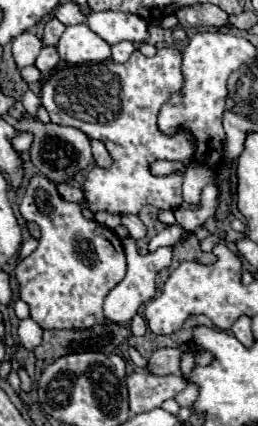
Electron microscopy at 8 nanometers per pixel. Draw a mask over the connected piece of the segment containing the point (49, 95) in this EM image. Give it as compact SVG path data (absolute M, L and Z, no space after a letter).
M160 49L154 57L144 57L140 51L134 51L134 55L126 63L114 63L114 61L102 61L102 63L84 63L76 67L66 67L56 71L46 85L42 87L42 105L48 111L50 119L56 125L70 125L76 129L82 129L90 139L102 141L112 157L112 165L108 169L94 167L84 185L84 201L90 211L108 211L116 215L126 213L138 213L144 205L162 207L162 209L178 209L182 205L182 181L184 173L174 171L164 177L156 177L150 171L150 163L166 159L166 161L182 161L184 165L190 165L194 159L194 137L188 129L180 129L172 135L166 135L158 129L158 113L160 107L178 91L182 91L184 77L182 77L182 51L178 49Z

